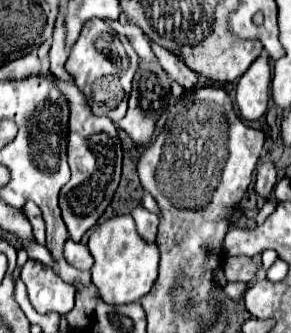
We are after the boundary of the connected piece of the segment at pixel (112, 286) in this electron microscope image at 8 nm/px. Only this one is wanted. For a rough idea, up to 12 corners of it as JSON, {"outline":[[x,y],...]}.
{"outline":[[144,206],[96,226],[92,282],[132,304],[158,278],[158,216]]}

